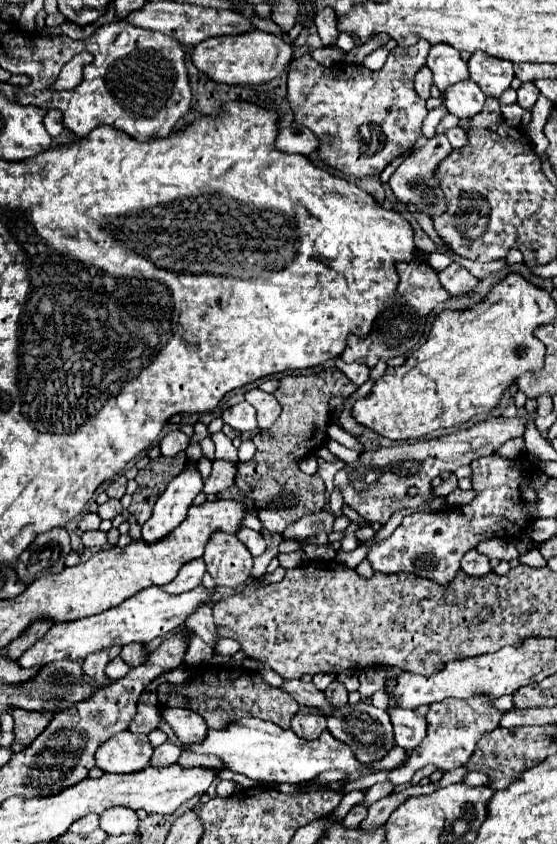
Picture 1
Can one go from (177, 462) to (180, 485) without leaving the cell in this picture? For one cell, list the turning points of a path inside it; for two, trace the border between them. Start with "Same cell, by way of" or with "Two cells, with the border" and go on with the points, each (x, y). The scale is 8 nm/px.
Two cells, with the border (141, 526), (144, 526), (144, 523), (152, 516), (154, 505), (160, 498), (160, 495), (164, 493), (168, 483), (177, 474), (180, 474), (189, 462)

